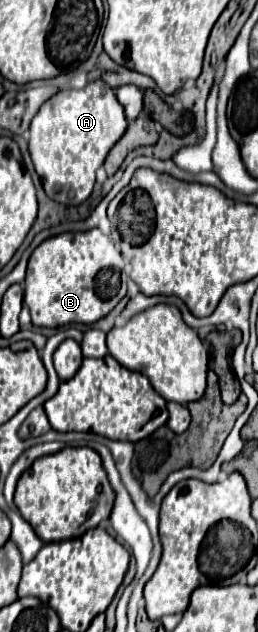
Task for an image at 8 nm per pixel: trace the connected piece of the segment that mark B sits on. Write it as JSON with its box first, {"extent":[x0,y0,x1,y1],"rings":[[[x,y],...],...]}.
{"extent":[24,229,126,327],"rings":[[[100,229],[78,231],[78,233],[60,233],[42,241],[28,261],[26,271],[26,287],[24,287],[24,303],[30,307],[32,323],[36,327],[62,327],[68,323],[94,323],[100,317],[108,315],[118,301],[126,295],[124,281],[124,259],[116,249],[114,241],[104,235]]]}

